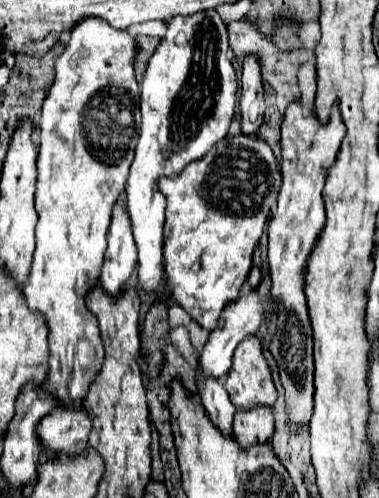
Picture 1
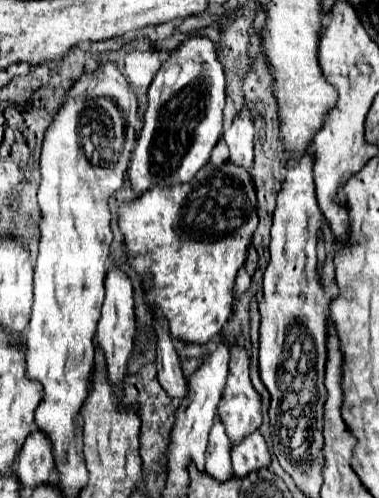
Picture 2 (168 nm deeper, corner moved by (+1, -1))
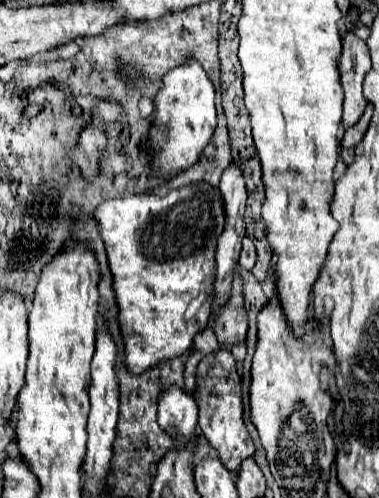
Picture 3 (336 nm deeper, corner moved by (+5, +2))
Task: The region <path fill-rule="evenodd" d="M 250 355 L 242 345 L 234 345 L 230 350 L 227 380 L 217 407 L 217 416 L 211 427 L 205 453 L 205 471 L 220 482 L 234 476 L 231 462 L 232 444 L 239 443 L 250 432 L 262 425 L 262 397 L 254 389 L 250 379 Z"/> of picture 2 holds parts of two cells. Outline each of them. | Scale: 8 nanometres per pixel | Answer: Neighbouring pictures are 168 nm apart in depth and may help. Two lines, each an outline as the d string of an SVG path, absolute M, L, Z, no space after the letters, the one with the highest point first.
M234 345L230 350L230 363L227 380L217 407L217 416L220 416L232 444L239 443L250 432L258 430L262 425L262 397L254 389L250 379L250 355L242 345Z
M216 416L211 427L209 441L205 453L205 471L220 482L227 481L234 476L231 462L231 448L229 435L220 416Z

